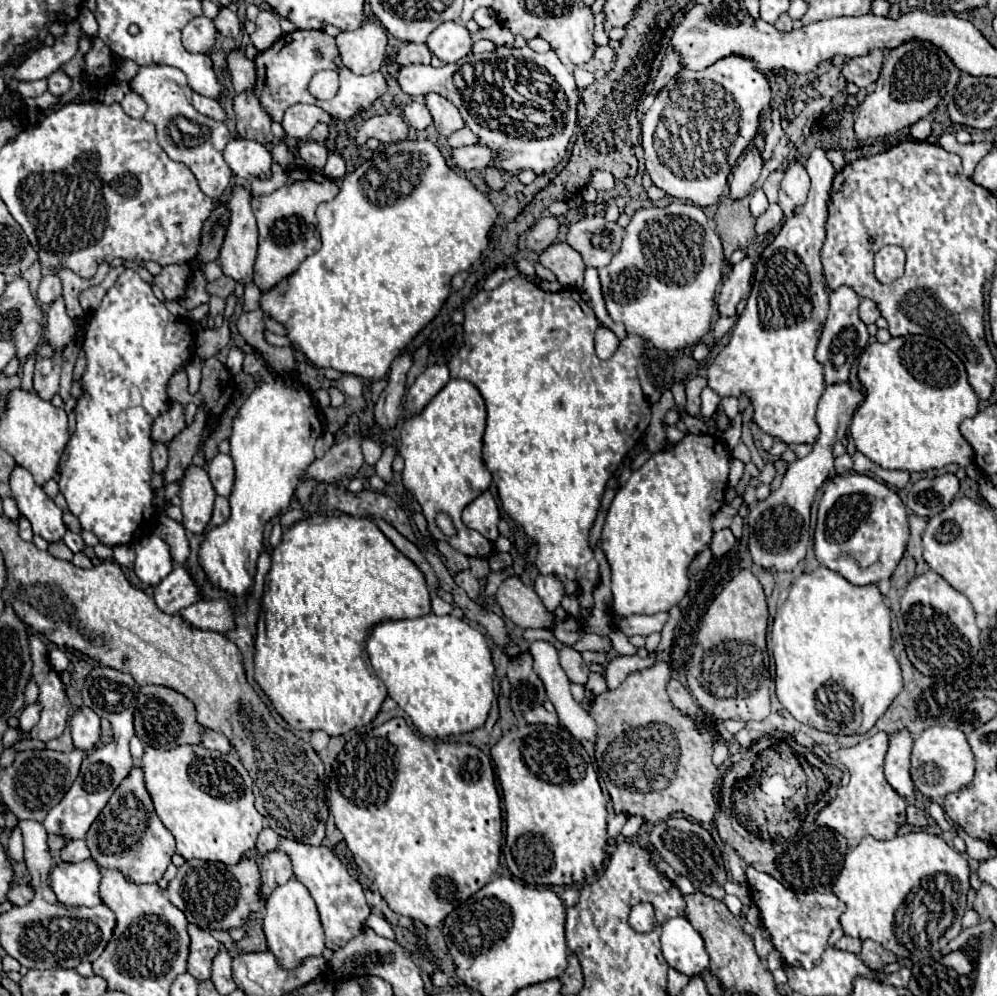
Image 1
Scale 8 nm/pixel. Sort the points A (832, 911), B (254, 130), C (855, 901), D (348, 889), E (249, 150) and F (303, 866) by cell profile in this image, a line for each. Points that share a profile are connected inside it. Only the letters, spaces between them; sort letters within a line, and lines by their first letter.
A
B
C
D F
E

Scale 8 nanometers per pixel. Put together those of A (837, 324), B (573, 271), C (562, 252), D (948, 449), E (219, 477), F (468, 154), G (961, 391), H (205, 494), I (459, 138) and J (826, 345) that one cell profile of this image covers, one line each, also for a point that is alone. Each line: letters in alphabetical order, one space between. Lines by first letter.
A J
B C
D G
E
F
H
I

